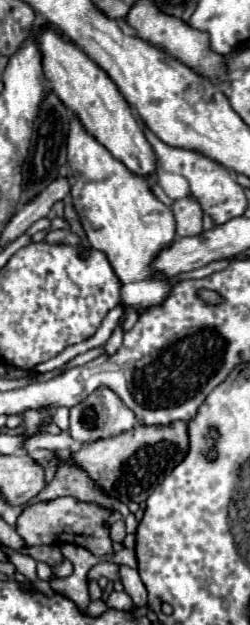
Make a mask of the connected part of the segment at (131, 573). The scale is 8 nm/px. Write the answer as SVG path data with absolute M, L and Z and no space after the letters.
M119 565L119 569L121 569L121 583L125 585L125 593L129 593L135 607L143 607L147 603L147 589L145 589L137 569L131 569L127 565Z

